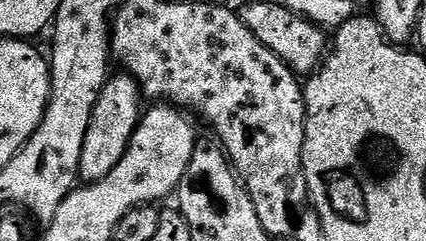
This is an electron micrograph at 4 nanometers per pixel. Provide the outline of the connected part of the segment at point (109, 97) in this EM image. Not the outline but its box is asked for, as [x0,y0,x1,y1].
[77,74,143,184]

